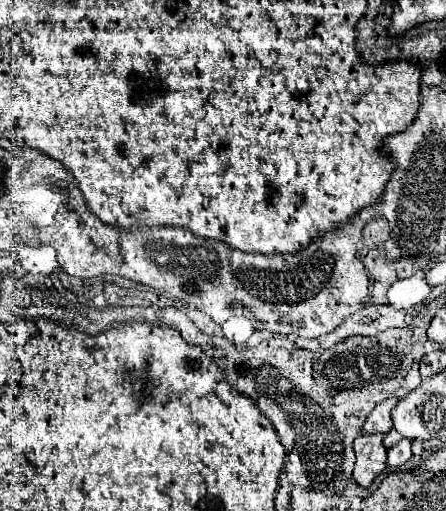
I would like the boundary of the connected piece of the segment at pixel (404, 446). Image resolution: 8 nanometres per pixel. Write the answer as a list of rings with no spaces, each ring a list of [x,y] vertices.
[[[400,439],[394,447],[390,447],[388,449],[388,467],[400,467],[400,465],[404,465],[412,457],[410,445],[412,445],[410,439]]]

